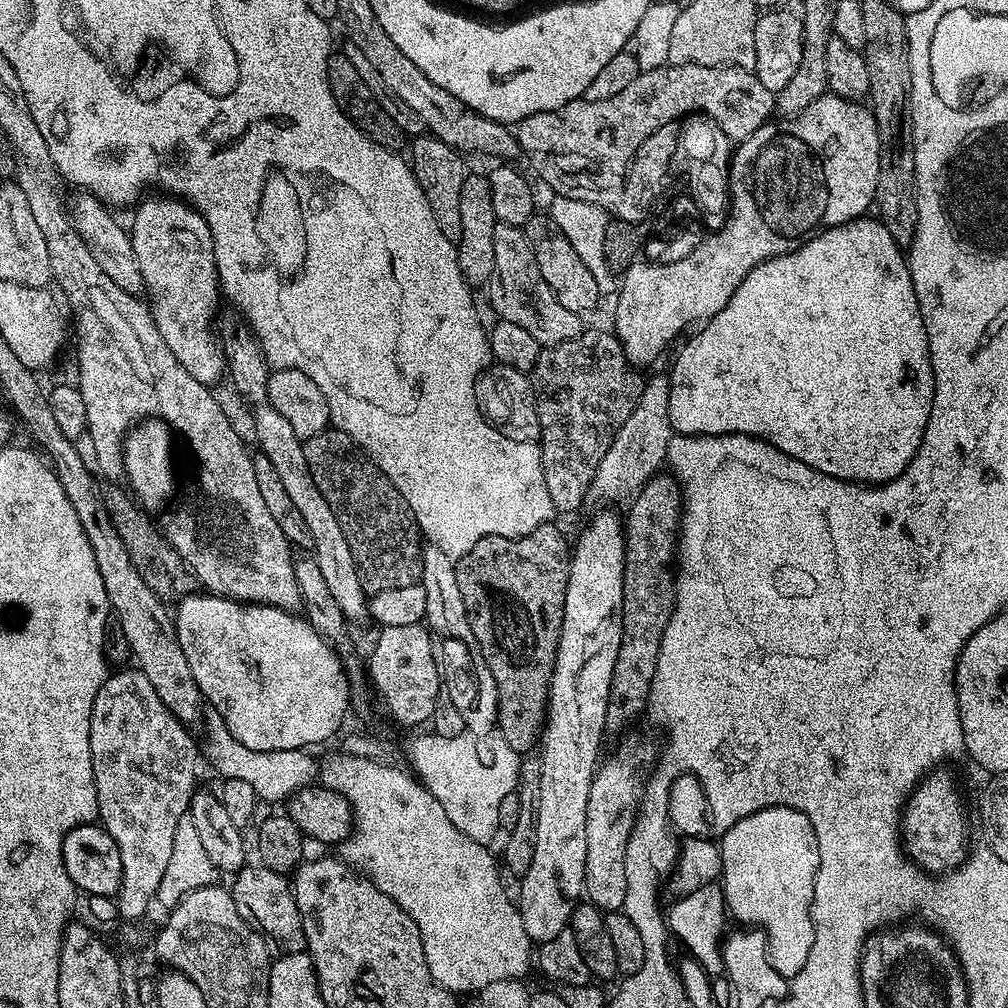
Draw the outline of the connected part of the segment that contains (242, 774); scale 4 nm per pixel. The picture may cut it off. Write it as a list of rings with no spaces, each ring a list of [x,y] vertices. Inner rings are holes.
[[[205,707],[202,712],[202,725],[204,724],[204,740],[202,736],[202,756],[209,760],[224,780],[237,779],[252,786],[261,801],[280,800],[287,801],[289,796],[299,788],[307,788],[313,783],[318,772],[317,761],[308,757],[309,753],[302,748],[294,750],[250,750],[250,746],[242,746],[230,730],[222,722],[222,718],[213,708]]]

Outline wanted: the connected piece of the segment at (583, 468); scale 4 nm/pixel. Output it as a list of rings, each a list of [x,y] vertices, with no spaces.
[[[592,328],[581,331],[573,340],[561,344],[541,347],[530,379],[536,390],[536,409],[540,419],[540,438],[538,447],[542,458],[542,470],[546,478],[546,491],[557,513],[576,512],[588,500],[588,491],[594,482],[594,474],[599,470],[602,458],[610,442],[622,430],[622,422],[630,418],[634,403],[634,392],[628,389],[630,365],[624,357],[620,339],[611,331],[599,332]]]

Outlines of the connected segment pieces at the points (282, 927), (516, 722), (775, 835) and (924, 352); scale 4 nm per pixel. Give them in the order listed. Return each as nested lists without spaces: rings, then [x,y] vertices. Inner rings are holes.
[[[259,862],[245,863],[244,867],[235,873],[236,881],[230,884],[230,891],[234,898],[234,906],[238,906],[238,914],[252,929],[264,939],[264,944],[268,947],[269,953],[276,956],[289,956],[298,954],[307,949],[306,934],[302,930],[302,918],[296,905],[296,893],[289,877],[282,872],[275,872],[264,867]]]
[[[549,522],[530,530],[530,534],[518,538],[502,538],[501,536],[487,536],[478,542],[466,555],[456,560],[456,573],[458,574],[458,590],[462,593],[462,602],[466,602],[466,614],[470,622],[470,630],[474,630],[474,638],[478,638],[478,646],[482,650],[482,658],[494,674],[494,682],[500,699],[498,713],[498,732],[505,742],[519,754],[526,754],[532,748],[537,747],[541,739],[544,725],[548,718],[548,694],[552,687],[552,671],[556,665],[556,651],[560,641],[560,627],[564,621],[564,599],[566,598],[566,586],[568,585],[568,567],[570,565],[570,544],[564,541],[564,536],[555,528],[555,523]]]
[[[765,805],[754,808],[739,819],[726,821],[728,838],[724,842],[726,864],[726,890],[736,914],[756,930],[768,930],[772,952],[770,968],[782,976],[791,987],[800,976],[803,967],[815,947],[816,938],[816,884],[820,884],[820,868],[824,868],[823,852],[818,847],[817,835],[810,820],[802,810],[785,805]]]
[[[861,218],[851,220],[845,224],[835,224],[832,228],[823,229],[811,238],[804,241],[798,250],[787,252],[781,256],[771,256],[769,260],[764,260],[754,270],[750,270],[750,274],[746,274],[746,278],[738,286],[738,290],[734,290],[734,294],[730,298],[730,302],[726,302],[726,306],[722,306],[722,310],[718,310],[718,314],[714,314],[699,330],[693,331],[688,341],[680,348],[680,353],[676,356],[676,361],[672,364],[672,372],[668,376],[670,382],[670,422],[672,423],[673,433],[681,436],[721,436],[722,434],[746,434],[754,436],[757,440],[767,440],[778,450],[782,450],[786,454],[790,454],[794,458],[798,458],[802,462],[806,462],[806,466],[810,466],[814,470],[818,470],[822,474],[826,474],[830,478],[838,478],[846,480],[861,486],[879,486],[888,484],[894,478],[901,476],[906,470],[906,466],[914,458],[914,454],[918,450],[918,446],[924,437],[926,430],[926,422],[930,418],[930,410],[932,409],[932,399],[934,398],[934,374],[932,373],[932,363],[930,362],[930,353],[928,352],[928,339],[926,338],[926,326],[922,322],[922,310],[918,310],[918,298],[914,294],[914,282],[912,281],[912,270],[908,266],[905,253],[899,248],[898,241],[890,234],[890,230],[886,230],[884,223],[879,218]]]

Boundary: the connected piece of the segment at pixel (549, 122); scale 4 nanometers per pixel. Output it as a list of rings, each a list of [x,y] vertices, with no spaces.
[[[673,64],[641,71],[640,76],[634,78],[634,82],[630,82],[630,86],[626,86],[626,90],[622,90],[614,98],[601,100],[581,98],[558,110],[546,110],[534,114],[515,125],[514,132],[529,166],[540,175],[542,183],[549,184],[553,188],[551,191],[555,195],[590,202],[603,208],[617,220],[627,220],[631,224],[639,225],[640,222],[636,218],[637,210],[623,205],[621,200],[618,200],[620,194],[612,192],[612,188],[618,188],[620,179],[623,179],[624,166],[628,163],[628,159],[633,157],[633,148],[636,148],[644,136],[654,128],[658,128],[659,124],[664,124],[665,120],[684,118],[689,113],[704,113],[714,122],[718,122],[718,126],[730,141],[739,142],[750,138],[754,130],[769,123],[773,112],[774,94],[766,90],[766,86],[762,86],[755,71],[735,66],[711,68],[701,64]]]

